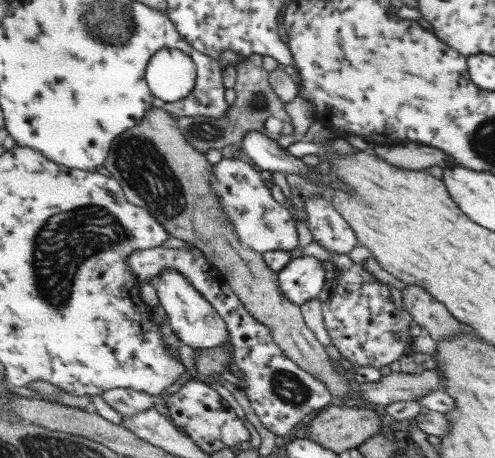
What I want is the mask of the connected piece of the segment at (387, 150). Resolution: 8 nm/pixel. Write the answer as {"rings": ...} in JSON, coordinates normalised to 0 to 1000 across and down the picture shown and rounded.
{"rings":[[[824,312],[814,317],[760,317],[747,328],[782,356],[820,371],[855,373],[865,362],[917,360],[915,345],[885,321]]]}

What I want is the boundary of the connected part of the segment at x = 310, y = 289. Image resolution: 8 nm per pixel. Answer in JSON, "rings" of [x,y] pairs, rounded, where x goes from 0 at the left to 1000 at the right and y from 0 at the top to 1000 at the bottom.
{"rings":[[[614,557],[594,566],[564,603],[578,646],[610,666],[651,638],[659,592],[651,570]]]}

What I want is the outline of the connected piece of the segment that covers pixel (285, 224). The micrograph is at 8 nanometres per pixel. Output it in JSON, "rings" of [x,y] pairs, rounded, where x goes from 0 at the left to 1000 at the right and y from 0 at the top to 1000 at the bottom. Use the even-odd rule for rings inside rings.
{"rings":[[[479,343],[451,345],[434,369],[432,417],[446,430],[446,443],[489,528],[531,552],[606,541],[606,507],[592,461],[554,432],[545,402],[529,389],[527,373],[513,367],[511,354],[493,354]]]}

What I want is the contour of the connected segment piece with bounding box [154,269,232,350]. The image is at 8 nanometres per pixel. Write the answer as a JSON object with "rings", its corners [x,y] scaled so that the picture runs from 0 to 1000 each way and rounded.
{"rings":[[[360,587],[331,592],[311,616],[323,651],[323,664],[333,672],[337,688],[352,712],[356,729],[370,738],[374,751],[388,760],[436,760],[469,749],[467,725],[446,681],[428,664],[428,657]]]}

